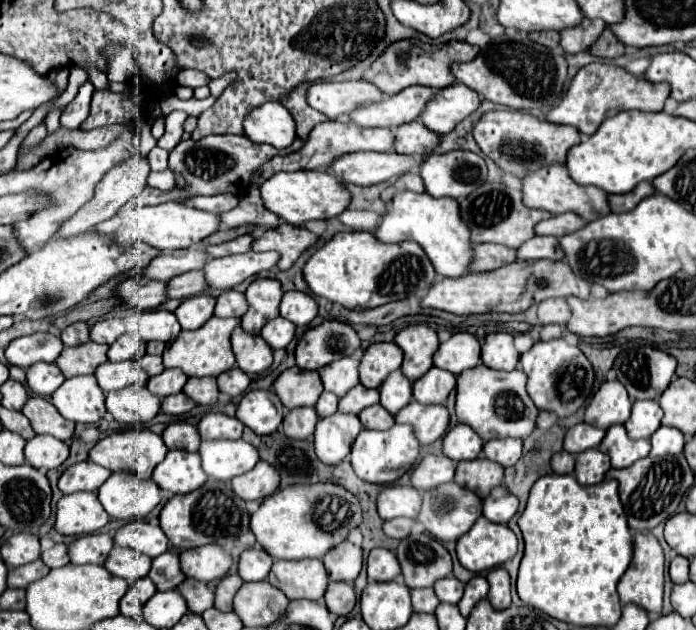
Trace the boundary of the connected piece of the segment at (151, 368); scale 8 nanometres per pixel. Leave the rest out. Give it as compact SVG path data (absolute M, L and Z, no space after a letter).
M145 355L139 359L141 367L149 373L149 375L159 375L165 367L163 367L163 359L161 357L153 357L153 355Z

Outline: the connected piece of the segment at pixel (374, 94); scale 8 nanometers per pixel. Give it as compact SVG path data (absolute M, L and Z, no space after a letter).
M321 81L309 85L305 99L313 109L333 119L353 111L357 105L381 101L381 91L367 81Z

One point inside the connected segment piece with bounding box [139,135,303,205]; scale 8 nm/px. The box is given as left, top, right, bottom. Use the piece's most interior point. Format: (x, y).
(217, 164)

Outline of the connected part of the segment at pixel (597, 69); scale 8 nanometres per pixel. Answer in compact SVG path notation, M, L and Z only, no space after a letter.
M591 63L591 65L585 65L583 69L579 69L579 73L573 77L569 89L565 91L563 99L559 101L559 105L553 107L545 115L545 119L551 123L571 125L581 135L593 135L607 115L627 111L627 109L657 113L657 111L663 111L663 103L667 97L669 97L669 85L665 85L665 83L653 85L641 77L627 73L621 67L605 65L605 63Z

